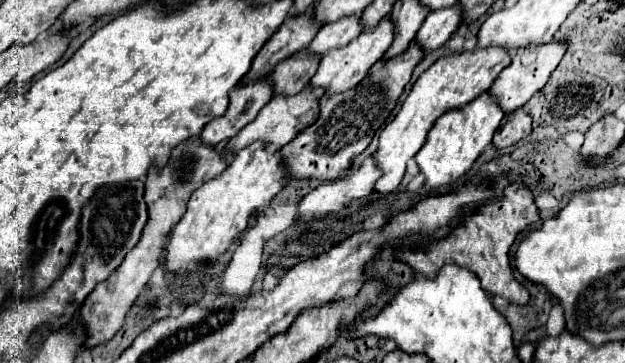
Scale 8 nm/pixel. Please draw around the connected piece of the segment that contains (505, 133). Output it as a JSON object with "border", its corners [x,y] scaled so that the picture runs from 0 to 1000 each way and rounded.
{"border":[[[835,300],[822,306],[819,317],[810,317],[806,339],[800,344],[800,361],[794,361],[794,372],[790,372],[790,388],[787,388],[790,405],[810,410],[810,405],[819,405],[829,388],[842,383],[851,361],[848,339],[851,339],[848,317],[842,317]]]}

